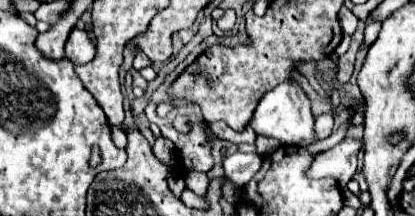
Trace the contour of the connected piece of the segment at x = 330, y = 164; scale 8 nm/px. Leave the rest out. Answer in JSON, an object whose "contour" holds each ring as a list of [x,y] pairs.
{"contour":[[[345,139],[339,145],[317,153],[309,167],[309,177],[311,179],[331,177],[337,179],[340,187],[345,187],[357,171],[357,151],[361,147],[363,143],[359,139]]]}

